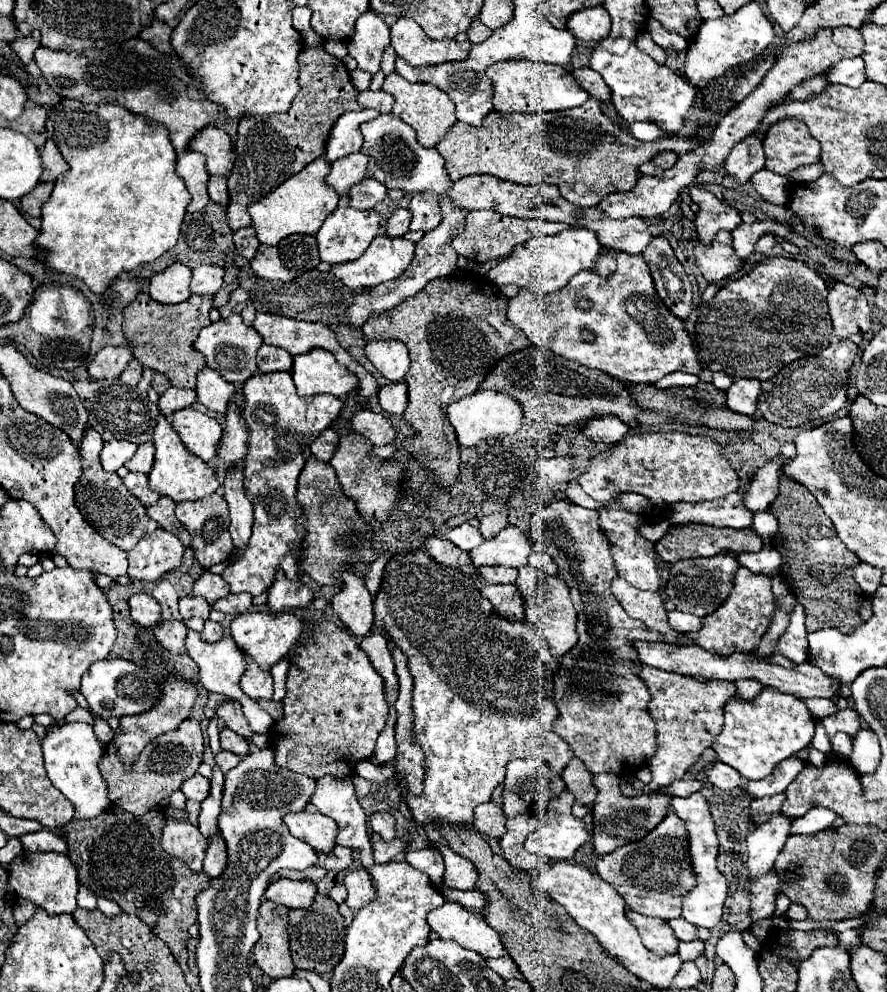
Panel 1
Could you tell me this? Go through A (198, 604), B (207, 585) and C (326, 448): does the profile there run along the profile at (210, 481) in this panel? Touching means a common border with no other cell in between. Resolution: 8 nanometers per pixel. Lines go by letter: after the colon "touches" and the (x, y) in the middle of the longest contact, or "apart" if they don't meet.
A: apart
B: apart
C: apart

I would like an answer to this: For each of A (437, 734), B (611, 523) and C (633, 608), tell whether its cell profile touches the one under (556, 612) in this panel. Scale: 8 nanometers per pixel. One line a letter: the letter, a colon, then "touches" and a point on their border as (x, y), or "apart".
A: touches (543, 637)
B: apart
C: apart

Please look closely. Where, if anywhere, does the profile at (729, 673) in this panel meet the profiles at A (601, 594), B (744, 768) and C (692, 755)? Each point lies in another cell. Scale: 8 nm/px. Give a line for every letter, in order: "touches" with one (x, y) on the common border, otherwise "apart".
A: touches (643, 641)
B: touches (784, 693)
C: touches (688, 675)

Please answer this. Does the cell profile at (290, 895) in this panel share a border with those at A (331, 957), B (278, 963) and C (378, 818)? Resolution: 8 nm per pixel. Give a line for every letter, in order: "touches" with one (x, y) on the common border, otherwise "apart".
A: touches (306, 907)
B: touches (277, 902)
C: apart

